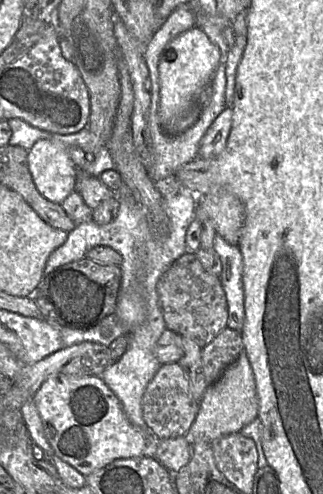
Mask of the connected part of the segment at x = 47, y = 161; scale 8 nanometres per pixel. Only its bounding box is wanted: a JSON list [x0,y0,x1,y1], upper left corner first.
[28,139,76,203]

